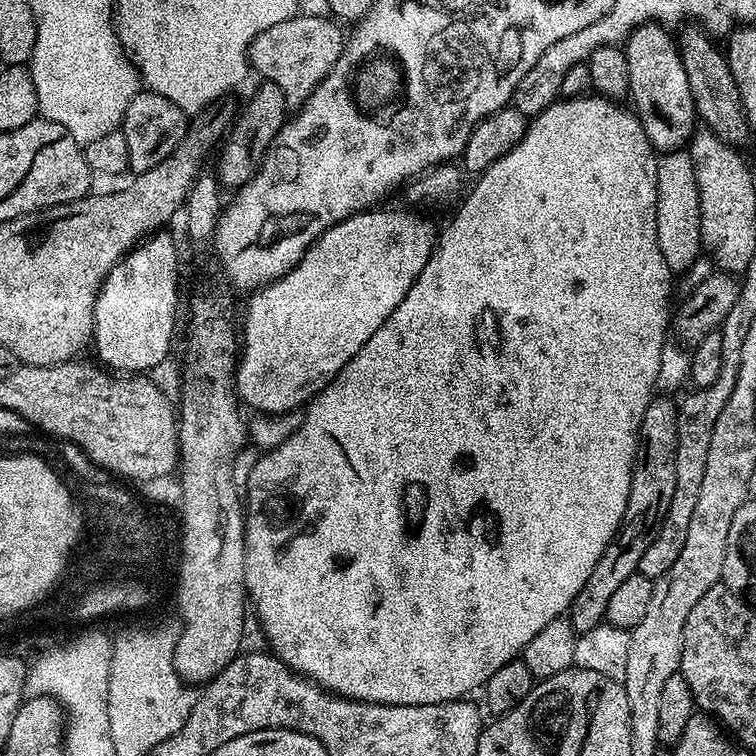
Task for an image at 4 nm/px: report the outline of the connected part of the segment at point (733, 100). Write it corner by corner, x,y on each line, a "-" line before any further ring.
684,26
680,30
678,47
682,66
686,70
686,82
690,82
690,94
694,98
697,117
702,121
703,127
718,134
718,138
733,146
740,146
740,143
750,135
750,129
748,120
744,117
740,91
734,82
734,74
728,65
727,55
722,51
721,45
719,48
712,41
715,39
703,27

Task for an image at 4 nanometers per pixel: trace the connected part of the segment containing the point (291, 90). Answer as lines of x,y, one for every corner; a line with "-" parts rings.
297,14
286,22
274,22
270,30
258,34
251,47
248,48
248,63
251,71
256,72
269,84
277,84
286,98
289,109
299,110
310,98
313,90
330,74
330,70
338,62
344,49
345,33
340,33
341,25
335,19
324,16
304,16

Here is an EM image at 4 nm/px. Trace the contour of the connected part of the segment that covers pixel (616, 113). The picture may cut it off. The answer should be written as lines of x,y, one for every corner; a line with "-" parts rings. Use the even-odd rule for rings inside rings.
583,94
583,95
579,95
579,96
573,96
573,97
571,97
571,98
560,98
560,99
557,99
557,101
556,101
556,103
555,103
555,104
552,104
552,105
551,105
551,106
549,106
549,108
547,108
547,109
546,109
546,110
542,110
542,111
541,111
541,112
540,112
540,113
538,113
538,114
537,114
537,116
533,116
533,117
531,117
531,120
530,120
530,123
529,123
529,126
528,126
528,129
527,129
527,130
526,130
526,134
525,134
525,135
524,135
524,137
523,137
523,138
522,138
522,142
518,142
518,146
514,146
514,150
510,150
510,151
509,151
509,152
507,152
507,154
506,154
506,155
505,155
505,156
503,156
503,157
502,157
502,158
498,158
498,159
497,159
497,160
495,160
495,161
494,161
494,163
492,163
492,165
491,165
491,166
490,166
490,167
489,167
489,168
487,168
487,169
486,169
486,171
484,171
484,172
481,172
481,173
479,173
479,175
477,175
477,176
476,176
476,177
475,177
475,180
476,180
476,185
474,185
474,186
473,186
473,188
472,188
472,189
470,189
470,188
471,188
471,187
469,187
469,188
468,188
468,189
467,189
467,192
466,192
466,195
465,195
465,196
464,196
464,197
463,197
463,199
461,199
461,200
460,200
460,201
459,201
459,204
458,204
458,207
457,207
457,208
456,208
456,209
455,209
455,211
456,211
456,210
457,210
457,212
456,212
456,213
454,213
454,214
453,214
453,216
452,216
452,221
450,221
450,222
449,222
449,224
448,224
448,225
446,225
446,226
445,226
445,228
444,228
444,233
442,233
442,234
441,234
441,236
440,236
440,233
439,233
439,236
438,236
438,239
437,239
437,240
436,240
436,241
435,241
435,244
434,244
434,247
433,247
433,249
432,249
432,256
431,256
431,257
430,257
430,259
429,259
429,260
428,260
428,261
427,261
427,262
426,262
426,266
422,266
422,274
418,274
418,278
417,278
417,279
416,279
416,281
415,281
415,282
414,282
414,286
410,286
410,290
409,290
409,291
408,291
408,293
407,293
407,294
406,294
406,298
402,298
402,302
398,302
398,306
394,306
394,314
390,314
390,318
386,318
386,322
382,322
382,326
378,326
378,330
374,330
374,334
370,334
370,342
366,342
366,346
362,346
362,350
358,350
358,354
354,354
354,358
350,358
350,362
346,362
346,366
345,366
345,367
344,367
344,369
343,369
343,370
342,370
342,371
341,371
341,372
340,372
340,373
339,373
339,374
338,374
338,375
336,375
336,376
335,376
335,377
334,377
334,378
333,378
333,379
332,379
332,381
331,381
331,382
329,382
329,383
328,383
328,385
327,385
327,386
326,386
326,387
324,387
324,388
323,388
323,389
322,389
322,390
321,390
321,392
319,392
319,393
318,393
318,395
317,395
317,396
313,396
313,397
312,397
312,399
311,399
311,401
310,401
310,403
309,403
309,404
308,404
308,405
307,405
307,407
305,407
305,408
304,408
304,409
303,409
303,414
304,414
304,421
303,421
303,422
302,422
302,426
298,426
298,430
294,430
294,434
290,434
290,438
286,438
286,442
282,442
282,446
278,446
278,447
277,447
277,448
274,448
274,449
271,449
271,450
268,450
268,451
265,451
265,452
264,452
264,453
263,453
263,455
261,455
261,456
264,456
264,457
262,457
262,458
261,458
261,460
260,460
260,461
258,461
258,462
257,462
257,464
256,464
256,465
254,465
254,466
253,466
253,468
252,468
252,469
250,469
250,470
249,470
249,472
248,472
248,500
247,500
247,496
246,496
246,515
245,515
245,517
244,517
244,587
245,587
245,589
246,589
246,596
247,596
247,599
248,599
248,600
249,600
249,601
251,601
251,603
252,603
252,600
253,600
253,602
254,602
254,603
256,603
256,616
257,616
257,618
258,618
258,619
260,619
260,624
261,624
261,626
262,626
262,627
264,627
264,636
265,636
265,638
266,638
266,639
268,639
268,644
269,644
269,646
268,646
268,645
267,645
267,647
268,647
268,648
269,648
269,649
271,649
271,651
272,651
272,652
273,652
273,653
274,653
274,655
276,655
276,657
278,657
278,659
280,659
280,661
281,661
281,662
283,662
283,664
284,664
284,665
285,665
285,666
287,666
287,667
288,667
288,668
290,668
290,669
292,669
292,671
293,671
293,672
299,672
299,673
300,673
300,675
301,675
301,676
303,676
303,677
305,677
305,678
307,678
307,679
309,679
309,680
311,680
311,681
312,681
312,683
314,683
314,684
318,684
318,685
320,685
320,687
321,687
321,688
323,688
323,689
325,689
325,690
327,690
327,691
329,691
329,692
331,692
331,693
333,693
333,694
335,694
335,695
337,695
337,696
345,696
345,698
346,698
346,699
348,699
348,700
361,700
361,701
362,701
362,702
366,702
366,703
367,703
367,704
393,704
393,705
394,705
394,706
422,706
422,705
423,705
423,704
445,704
445,703
446,703
446,702
450,702
450,701
451,701
451,700
463,700
463,699
465,699
465,697
467,697
467,696
468,696
468,695
469,695
469,694
472,694
472,693
468,693
468,692
472,692
472,691
474,691
474,690
475,690
475,688
477,688
477,690
480,690
480,689
483,689
483,688
484,688
484,686
485,686
485,684
486,684
486,682
487,682
487,680
488,680
488,679
489,679
489,678
490,678
490,676
491,676
491,675
492,675
492,674
494,674
494,672
495,672
495,671
496,671
496,670
498,670
498,669
500,669
500,668
501,668
501,667
502,667
502,666
504,666
504,664
506,664
506,663
508,663
508,662
510,662
510,661
511,661
511,660
515,660
515,659
517,659
517,657
519,657
519,656
520,656
520,655
521,655
521,653
523,653
523,650
524,650
524,648
525,648
525,646
527,646
527,644
528,644
528,643
529,643
529,642
530,642
530,638
534,638
534,634
538,634
538,633
539,633
539,632
540,632
540,631
542,631
542,630
543,630
543,628
544,628
544,627
545,627
545,626
547,626
547,625
548,625
548,623
550,623
550,622
554,622
554,621
555,621
555,620
558,620
558,619
561,619
561,617
563,617
563,616
564,616
564,615
565,615
565,613
567,613
567,612
568,612
568,611
569,611
569,609
571,609
571,607
572,607
572,603
573,603
573,602
574,602
574,598
578,598
578,590
582,590
582,586
586,586
586,578
590,578
590,573
592,573
592,572
593,572
593,571
594,571
594,566
598,566
598,558
602,558
602,554
603,554
603,553
604,553
604,551
605,551
605,550
606,550
606,546
610,546
610,542
611,542
611,541
612,541
612,539
613,539
613,538
614,538
614,534
615,534
615,533
616,533
616,531
617,531
617,530
618,530
618,529
620,529
620,523
621,523
621,522
622,522
622,518
623,518
623,517
624,517
624,515
625,515
625,514
626,514
626,502
627,502
627,501
628,501
628,499
629,499
629,498
630,498
630,478
631,478
631,477
632,477
632,467
633,467
633,466
634,466
634,458
635,458
635,457
636,457
636,447
637,447
637,446
638,446
638,430
639,430
639,429
640,429
640,427
641,427
641,426
642,426
642,414
646,414
646,406
650,406
650,402
651,402
651,401
652,401
652,399
654,399
654,397
655,397
655,396
656,396
656,395
657,395
657,390
656,390
656,379
657,379
657,378
658,378
658,362
659,362
659,361
660,361
660,359
661,359
661,358
662,358
662,350
663,350
663,349
664,349
664,346
665,346
665,343
666,343
666,341
667,341
667,340
668,340
668,339
669,339
669,336
670,336
670,312
669,312
669,316
668,316
668,307
670,307
670,306
671,306
671,304
672,304
672,280
674,280
674,274
673,274
673,273
672,273
672,272
671,272
671,270
669,270
669,269
668,269
668,267
667,267
667,266
666,266
666,258
662,258
662,250
661,250
661,249
660,249
660,247
659,247
659,246
658,246
658,222
657,222
657,221
656,221
656,203
657,203
657,202
658,202
658,194
657,194
657,193
656,193
656,161
657,161
657,159
658,159
658,156
657,156
657,153
656,153
656,152
655,152
655,151
654,151
654,149
653,149
653,147
652,147
652,143
651,143
651,142
650,142
650,138
646,138
646,130
645,130
645,129
644,129
644,128
643,128
643,126
641,126
641,125
640,125
640,117
639,117
639,116
637,116
637,115
636,115
636,113
635,113
635,111
632,111
632,110
629,110
629,109
628,109
628,112
627,112
627,110
626,110
626,109
624,109
624,108
623,108
623,106
622,106
622,105
620,105
620,104
623,104
623,103
620,103
620,102
617,102
617,101
616,101
616,100
615,100
615,99
612,99
612,98
609,98
609,97
606,97
606,96
601,96
601,95
599,95
599,94

